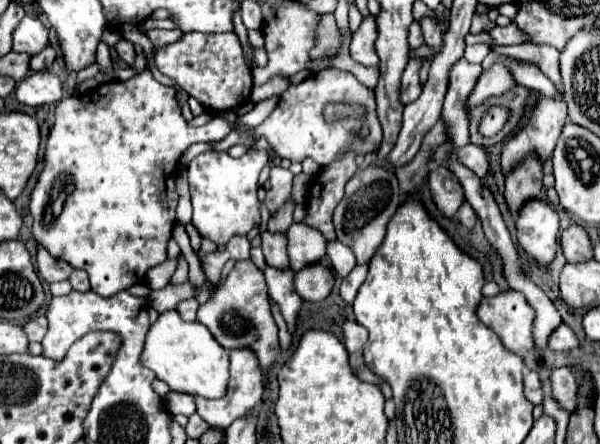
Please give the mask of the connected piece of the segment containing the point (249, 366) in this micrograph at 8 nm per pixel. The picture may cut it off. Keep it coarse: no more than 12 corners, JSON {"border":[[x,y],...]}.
{"border":[[248,348],[230,350],[230,380],[218,400],[194,396],[196,412],[228,428],[264,392],[262,370]]}

